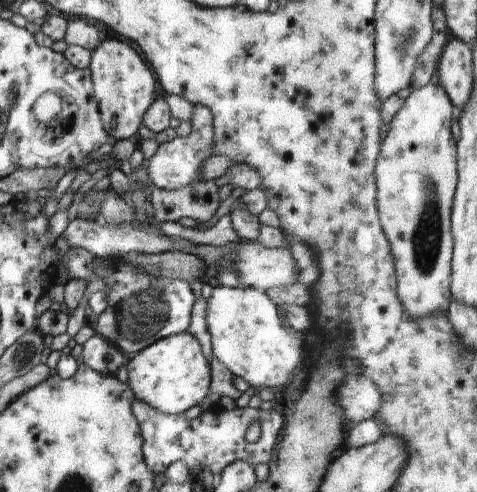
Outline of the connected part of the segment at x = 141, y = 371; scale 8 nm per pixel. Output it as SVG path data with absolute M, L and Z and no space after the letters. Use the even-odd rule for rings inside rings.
M187 331L160 338L130 359L125 368L128 372L127 384L133 389L135 398L163 414L183 414L188 408L200 405L209 394L210 362L203 356L199 340Z

